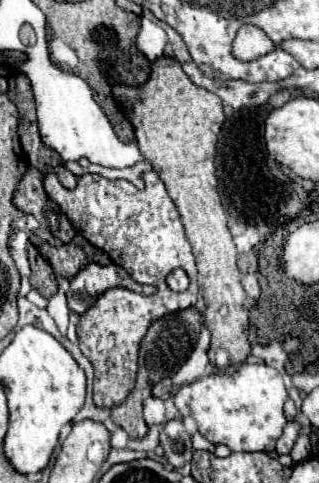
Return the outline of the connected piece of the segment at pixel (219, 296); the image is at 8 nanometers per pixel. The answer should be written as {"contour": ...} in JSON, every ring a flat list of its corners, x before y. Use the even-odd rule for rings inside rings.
{"contour":[[166,57,154,61,152,75,142,87,112,85,112,93,116,99,122,99,122,103,126,103,128,97,136,97,136,95,142,97,142,103,134,107,128,117,140,145,140,161,128,169,106,169,100,165,90,165,84,169,76,161,70,161,66,163,66,169,74,175,98,173,106,179,126,179,134,183,138,189,142,189,144,171,150,171,154,167,158,177,164,181,164,187,170,193,172,201,176,203,176,209,186,229,186,239,190,241,192,253,196,257,199,290,206,306,203,314,204,325,212,335,210,351,224,347,232,353,232,363,238,365,246,361,246,357,250,355,250,343,248,343,250,321,248,321,248,309,244,307,244,299,246,293,254,299,258,299,261,294,258,274,252,276,250,282,249,275,246,275,240,283,240,271,258,271,259,248,268,238,269,233,267,225,261,227,243,223,241,231,228,231,226,227,226,213,218,197,218,179,214,173,216,143,218,143,220,127,224,123,222,101,218,95,194,85,188,79,188,75,182,71,182,67,178,67,176,61,170,61]]}

